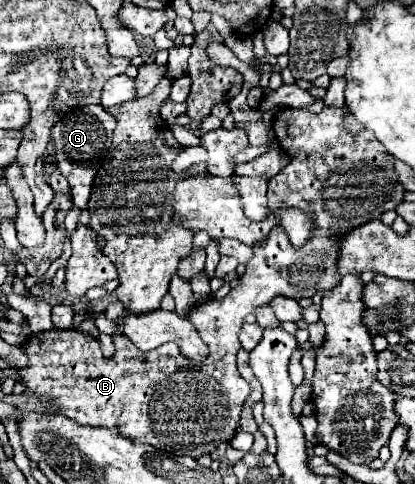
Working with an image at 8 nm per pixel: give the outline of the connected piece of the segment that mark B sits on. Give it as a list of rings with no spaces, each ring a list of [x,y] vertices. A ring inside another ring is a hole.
[[[283,231],[271,233],[263,245],[255,245],[255,257],[247,263],[245,275],[239,279],[239,285],[231,289],[223,299],[209,297],[205,303],[197,303],[187,319],[197,329],[199,337],[207,343],[209,355],[201,359],[201,365],[189,365],[187,369],[179,369],[179,365],[165,365],[165,359],[177,357],[177,345],[165,343],[151,351],[137,351],[137,347],[127,341],[127,337],[115,335],[115,355],[103,357],[99,349],[99,341],[87,333],[71,331],[71,329],[51,329],[43,333],[35,333],[25,343],[25,353],[29,357],[27,369],[21,369],[19,375],[29,391],[43,401],[49,401],[49,411],[61,413],[69,419],[79,421],[81,425],[99,425],[99,427],[119,427],[125,437],[133,441],[141,441],[153,445],[155,449],[187,455],[199,459],[203,455],[211,455],[221,443],[229,443],[235,435],[243,405],[251,393],[249,383],[237,371],[235,355],[241,349],[239,331],[249,313],[255,313],[259,307],[269,305],[277,295],[289,299],[313,297],[315,291],[331,289],[341,279],[335,277],[335,249],[327,245],[327,241],[315,237],[315,241],[307,243],[307,249],[291,249],[287,235]]]

